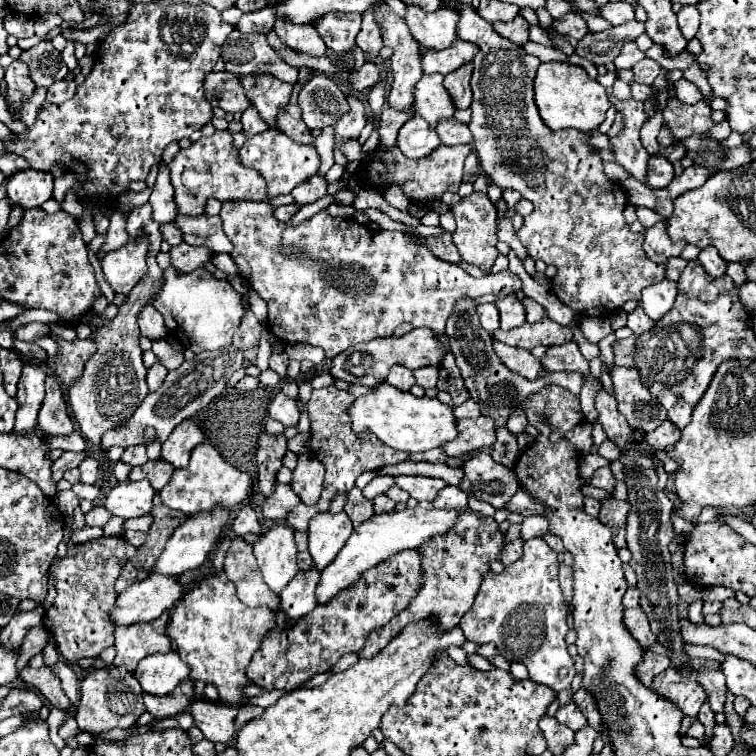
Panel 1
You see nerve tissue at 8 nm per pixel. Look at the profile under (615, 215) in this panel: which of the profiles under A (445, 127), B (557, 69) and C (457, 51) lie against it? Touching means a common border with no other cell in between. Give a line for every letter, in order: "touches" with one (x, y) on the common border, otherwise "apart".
A: touches (471, 133)
B: touches (540, 115)
C: touches (471, 42)

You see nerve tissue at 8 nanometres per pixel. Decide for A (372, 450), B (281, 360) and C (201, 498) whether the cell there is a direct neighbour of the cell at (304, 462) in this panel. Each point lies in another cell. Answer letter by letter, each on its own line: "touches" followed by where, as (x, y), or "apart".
A: touches (323, 479)
B: apart
C: apart

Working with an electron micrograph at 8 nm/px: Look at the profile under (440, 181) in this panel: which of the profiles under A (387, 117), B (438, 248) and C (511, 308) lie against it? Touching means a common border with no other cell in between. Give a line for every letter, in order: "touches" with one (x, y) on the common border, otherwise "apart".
A: touches (387, 146)
B: apart
C: apart

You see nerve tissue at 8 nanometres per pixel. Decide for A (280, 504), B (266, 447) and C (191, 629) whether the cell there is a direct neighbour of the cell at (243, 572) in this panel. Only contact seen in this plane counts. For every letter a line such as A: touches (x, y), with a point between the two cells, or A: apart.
A: apart
B: apart
C: touches (240, 599)

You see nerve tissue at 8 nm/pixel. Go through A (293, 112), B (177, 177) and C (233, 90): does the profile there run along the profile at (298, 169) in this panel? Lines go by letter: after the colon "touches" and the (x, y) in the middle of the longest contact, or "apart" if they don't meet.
A: touches (293, 138)
B: touches (256, 170)
C: apart

